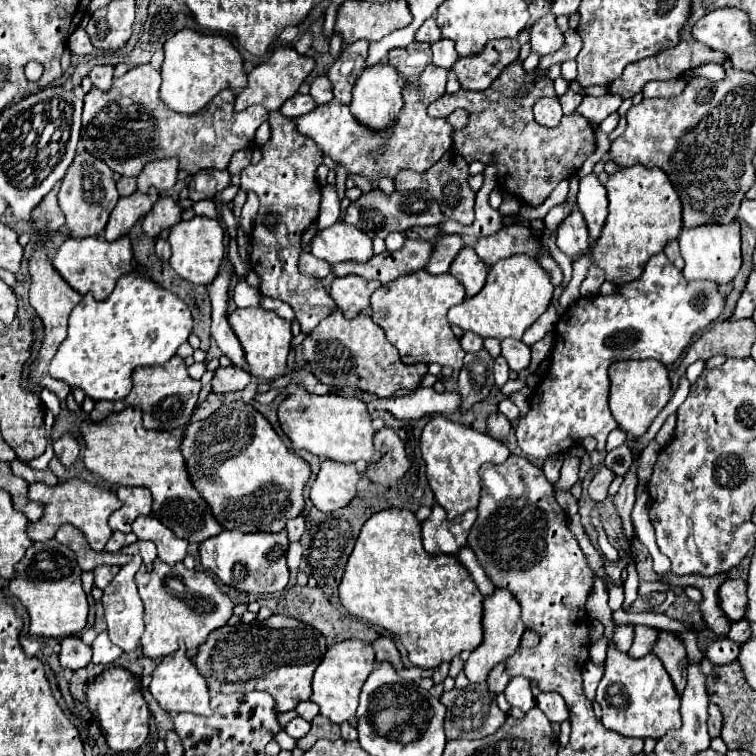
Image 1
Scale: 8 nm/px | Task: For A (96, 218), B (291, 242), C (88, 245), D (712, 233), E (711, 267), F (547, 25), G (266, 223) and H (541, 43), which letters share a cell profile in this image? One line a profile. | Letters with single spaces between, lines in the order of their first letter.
A
B G
C
D E
F H

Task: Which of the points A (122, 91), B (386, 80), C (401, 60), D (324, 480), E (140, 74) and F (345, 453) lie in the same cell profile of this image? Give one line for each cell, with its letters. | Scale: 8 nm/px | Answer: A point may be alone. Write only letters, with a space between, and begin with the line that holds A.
A E
B
C
D
F

